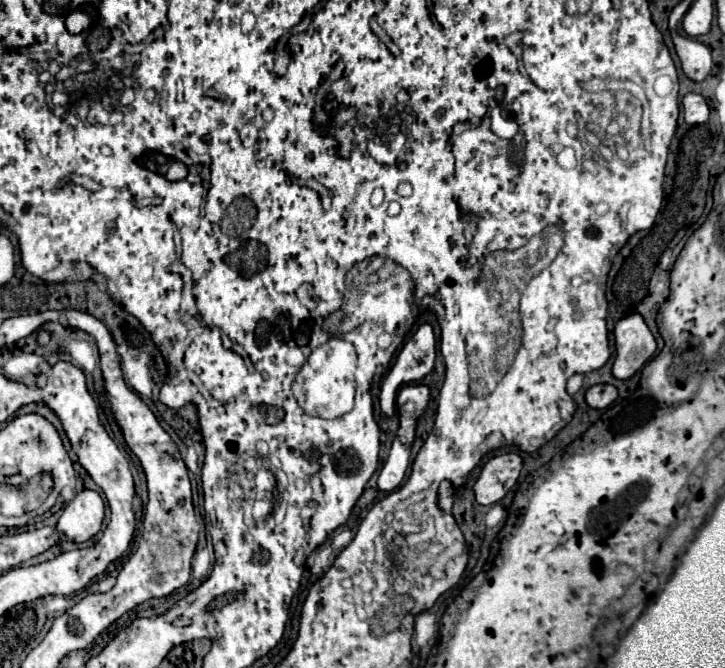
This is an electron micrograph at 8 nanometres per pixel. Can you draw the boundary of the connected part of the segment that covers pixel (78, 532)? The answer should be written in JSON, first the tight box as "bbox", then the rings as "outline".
{"bbox":[64,491,104,543],"outline":[[[82,491],[70,501],[70,505],[64,509],[66,513],[66,537],[78,537],[72,541],[82,543],[92,539],[102,529],[104,519],[104,501],[96,491]]]}

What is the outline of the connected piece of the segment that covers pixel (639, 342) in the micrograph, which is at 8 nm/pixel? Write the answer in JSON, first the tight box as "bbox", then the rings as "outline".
{"bbox":[612,313,656,379],"outline":[[[634,313],[622,319],[614,329],[616,359],[612,365],[612,375],[616,379],[630,379],[656,351],[656,341],[644,319]]]}

